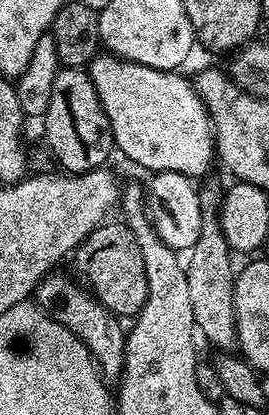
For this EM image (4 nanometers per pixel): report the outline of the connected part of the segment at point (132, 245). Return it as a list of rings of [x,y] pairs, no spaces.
[[[102,223],[95,231],[86,235],[84,241],[77,246],[75,258],[77,257],[76,276],[82,282],[87,283],[97,302],[103,307],[107,307],[119,319],[136,318],[137,312],[147,303],[147,271],[143,267],[143,255],[139,255],[139,243],[131,235],[131,231],[124,223],[109,225]]]

